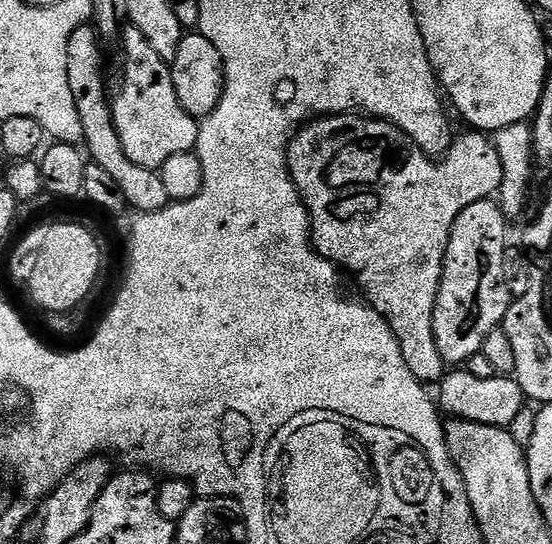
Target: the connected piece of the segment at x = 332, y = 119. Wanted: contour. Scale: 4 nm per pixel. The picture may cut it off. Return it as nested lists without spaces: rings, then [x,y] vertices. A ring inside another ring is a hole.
[[[341,114],[339,116],[322,116],[313,119],[303,125],[300,131],[292,138],[288,146],[288,173],[296,184],[304,198],[304,204],[308,208],[308,214],[312,222],[312,238],[314,247],[320,255],[327,258],[337,268],[348,272],[356,279],[356,284],[361,288],[363,299],[390,326],[390,330],[398,338],[402,358],[406,358],[406,366],[425,386],[439,385],[446,375],[446,365],[442,354],[438,354],[438,342],[434,342],[434,306],[440,289],[440,279],[444,273],[444,259],[446,258],[446,246],[450,242],[450,234],[458,214],[466,210],[466,206],[474,206],[474,202],[495,197],[502,186],[502,158],[498,158],[498,150],[495,143],[485,133],[479,130],[468,130],[465,136],[457,135],[443,158],[433,159],[427,156],[420,147],[411,140],[398,126],[394,126],[388,120],[381,120],[367,114]]]

